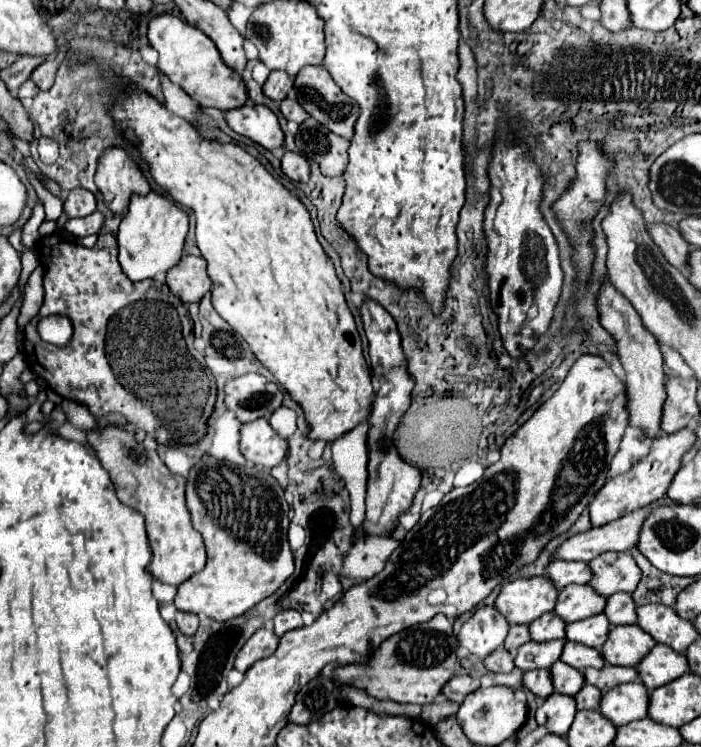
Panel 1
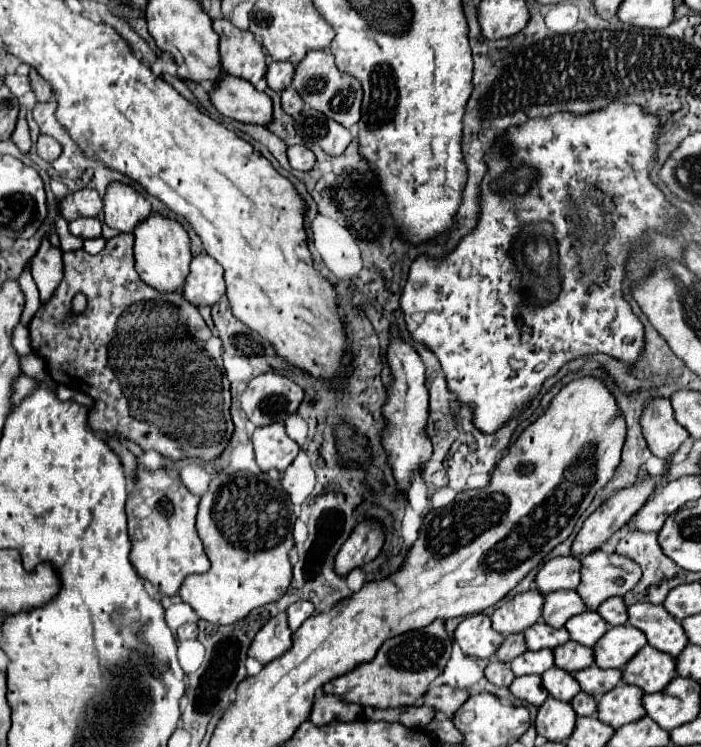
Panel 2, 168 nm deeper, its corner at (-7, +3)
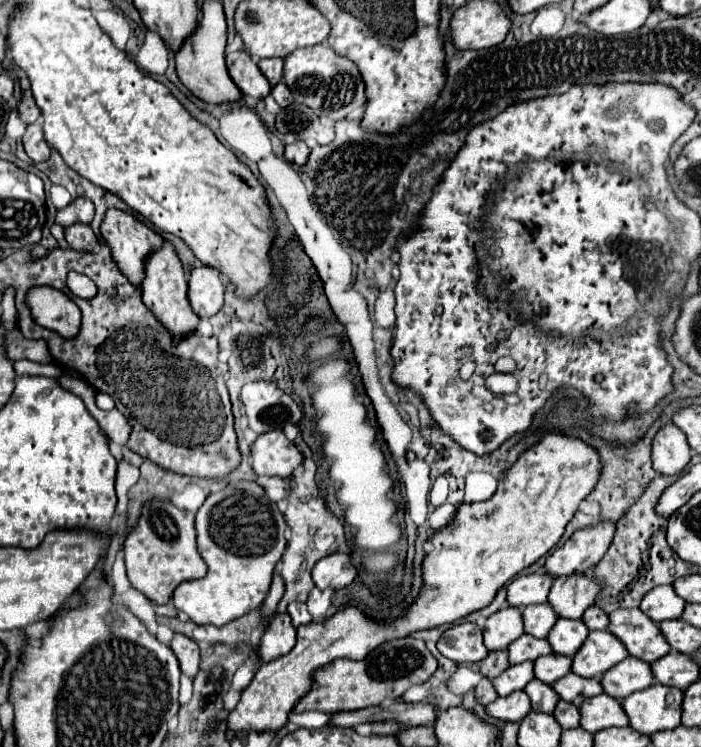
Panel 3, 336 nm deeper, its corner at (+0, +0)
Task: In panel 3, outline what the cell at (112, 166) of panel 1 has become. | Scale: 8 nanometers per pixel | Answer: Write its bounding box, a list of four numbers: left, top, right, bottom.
[101,208,163,286]

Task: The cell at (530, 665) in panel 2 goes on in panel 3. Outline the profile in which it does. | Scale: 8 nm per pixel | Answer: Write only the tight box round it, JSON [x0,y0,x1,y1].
[493,662,533,696]

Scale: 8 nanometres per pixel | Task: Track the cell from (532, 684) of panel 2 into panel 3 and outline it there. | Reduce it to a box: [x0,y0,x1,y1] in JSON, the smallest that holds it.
[487,690,531,722]

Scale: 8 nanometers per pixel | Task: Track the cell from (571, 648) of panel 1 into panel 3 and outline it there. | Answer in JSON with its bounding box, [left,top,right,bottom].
[535,654,573,684]

